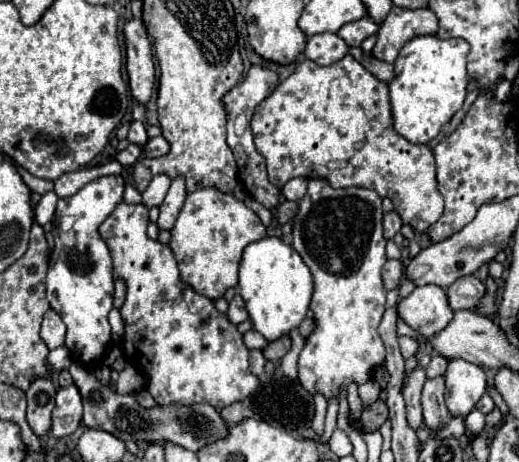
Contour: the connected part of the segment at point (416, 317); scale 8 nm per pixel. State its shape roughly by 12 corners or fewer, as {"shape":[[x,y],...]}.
{"shape":[[439,285],[415,287],[399,317],[425,339],[453,311]]}

